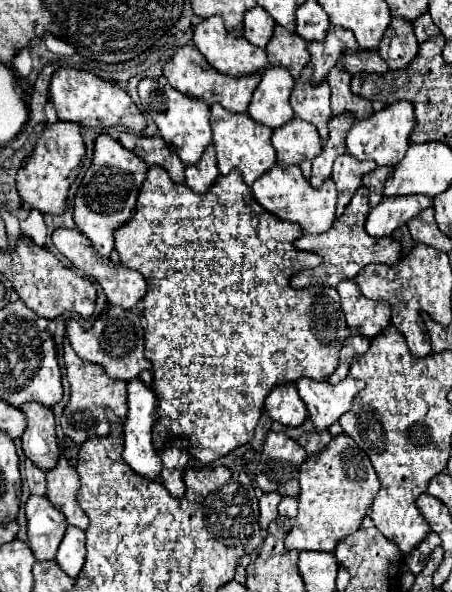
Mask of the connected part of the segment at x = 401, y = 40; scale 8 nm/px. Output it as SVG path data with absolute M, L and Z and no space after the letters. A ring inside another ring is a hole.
M392 18L380 46L378 54L388 62L390 70L406 68L418 54L418 40L414 36L414 26L402 18Z

